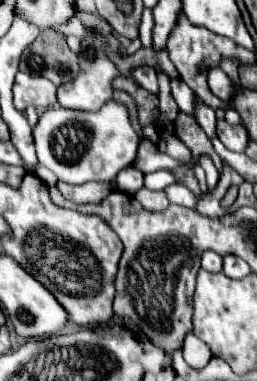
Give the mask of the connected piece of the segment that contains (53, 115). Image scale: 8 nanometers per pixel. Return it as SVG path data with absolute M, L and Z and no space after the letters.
M107 101L95 113L63 107L47 109L33 127L33 139L39 163L51 169L59 181L77 185L87 181L113 181L123 167L133 163L139 145L139 135L129 123L127 109L117 101Z

